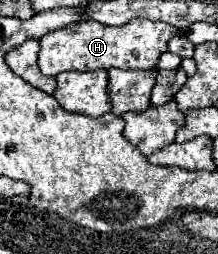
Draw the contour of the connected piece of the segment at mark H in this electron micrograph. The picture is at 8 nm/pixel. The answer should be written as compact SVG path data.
M136 18L126 26L106 26L96 20L78 22L62 30L54 30L40 40L38 66L44 76L58 76L66 70L150 70L156 66L158 56L168 50L168 40L178 32L178 28L166 22L152 22L146 18Z

